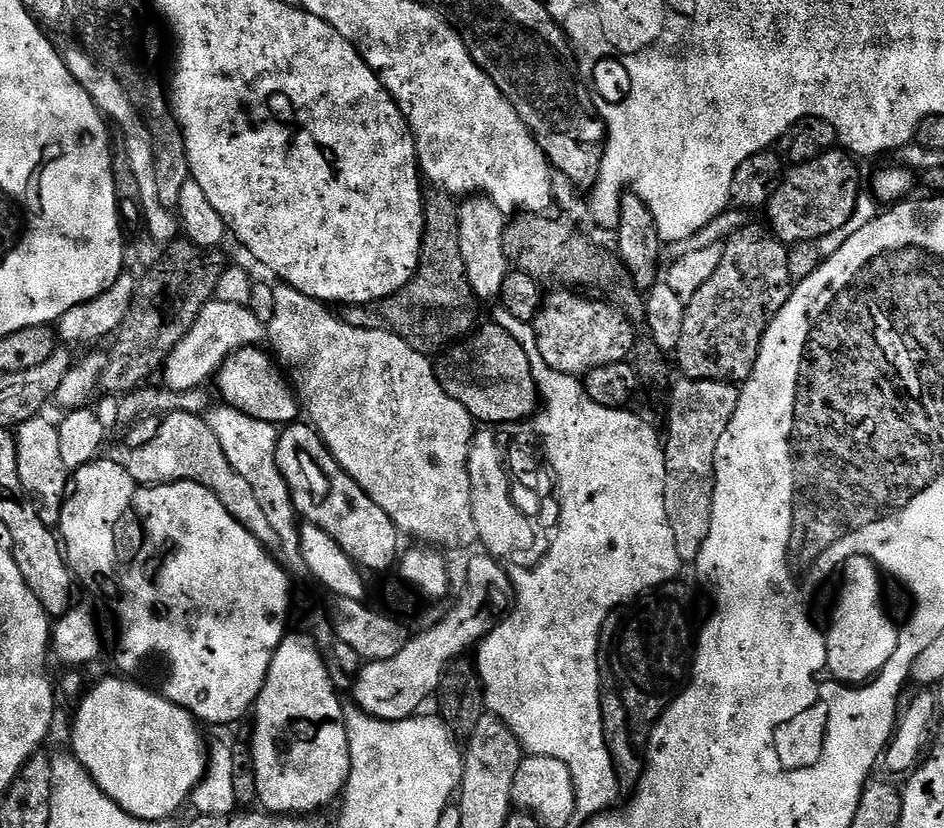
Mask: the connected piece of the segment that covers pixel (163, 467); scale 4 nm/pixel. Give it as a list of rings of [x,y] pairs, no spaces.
[[[171,412],[160,421],[158,434],[146,446],[138,446],[127,453],[129,456],[122,460],[123,466],[139,484],[173,484],[189,480],[195,484],[206,486],[219,498],[222,506],[230,510],[232,517],[265,548],[272,550],[279,545],[280,540],[270,526],[261,503],[257,501],[253,487],[246,478],[242,478],[237,470],[231,466],[230,461],[218,444],[214,431],[210,430],[203,415],[194,413]]]

